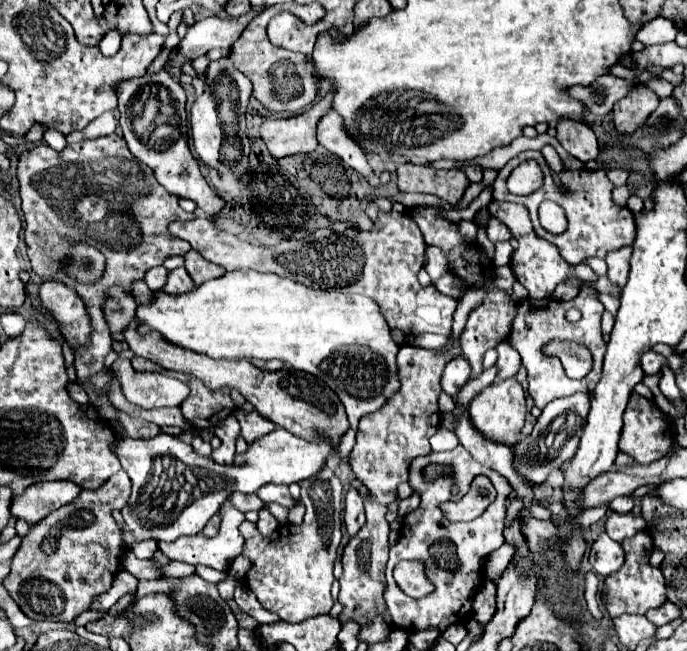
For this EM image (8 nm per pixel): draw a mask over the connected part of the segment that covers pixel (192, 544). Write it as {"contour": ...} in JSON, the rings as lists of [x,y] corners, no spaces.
{"contour":[[[224,502],[222,506],[222,520],[220,520],[220,530],[216,536],[212,538],[206,538],[202,534],[196,534],[196,536],[180,536],[176,542],[162,542],[158,544],[158,548],[170,558],[170,560],[178,560],[178,562],[186,562],[186,564],[192,564],[192,566],[210,566],[214,570],[220,570],[220,572],[226,572],[230,568],[230,562],[242,554],[242,548],[244,548],[244,536],[240,534],[238,526],[244,522],[244,514],[238,512],[236,508],[230,508],[230,502]]]}

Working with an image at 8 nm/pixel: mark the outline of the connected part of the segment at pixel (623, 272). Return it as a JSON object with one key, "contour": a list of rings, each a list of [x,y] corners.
{"contour":[[[620,248],[612,250],[606,254],[606,264],[608,264],[608,280],[618,286],[618,290],[624,288],[626,276],[630,270],[630,248]]]}

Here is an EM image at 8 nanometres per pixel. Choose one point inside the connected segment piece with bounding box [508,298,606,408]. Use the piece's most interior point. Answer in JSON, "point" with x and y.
{"point":[539,321]}

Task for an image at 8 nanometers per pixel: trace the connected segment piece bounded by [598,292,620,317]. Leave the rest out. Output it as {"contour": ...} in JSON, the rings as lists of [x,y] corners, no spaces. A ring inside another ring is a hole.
{"contour":[[[598,292],[598,299],[602,302],[605,309],[615,317],[620,307],[619,298]]]}

